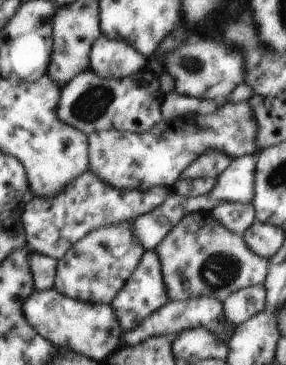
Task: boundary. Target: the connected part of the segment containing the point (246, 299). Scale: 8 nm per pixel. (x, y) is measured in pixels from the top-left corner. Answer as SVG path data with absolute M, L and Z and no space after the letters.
M263 284L238 290L224 300L222 317L232 324L240 325L266 308L266 298L267 293Z

